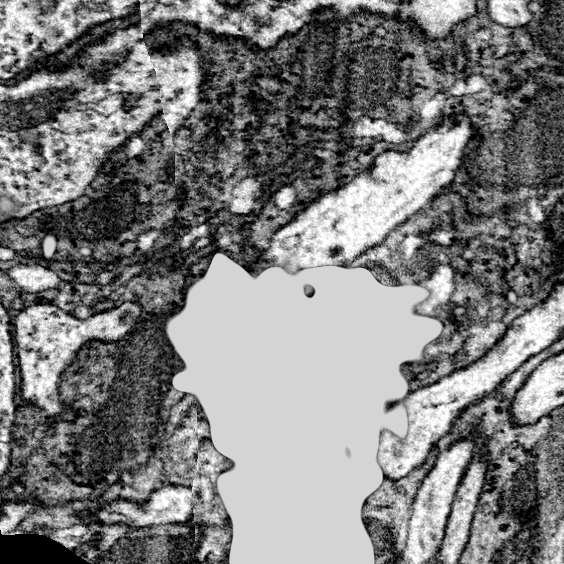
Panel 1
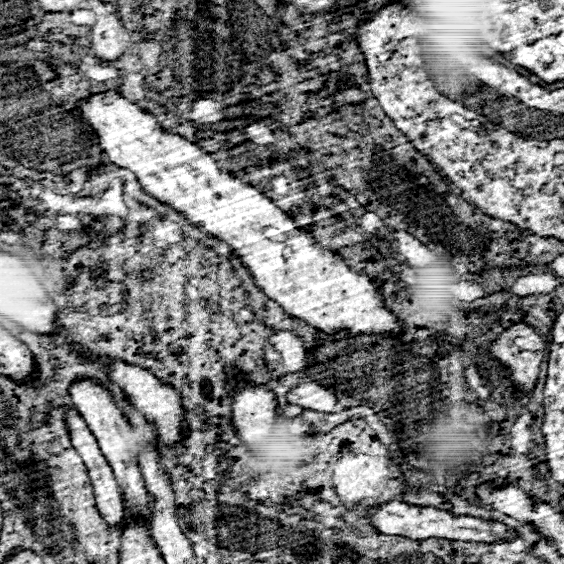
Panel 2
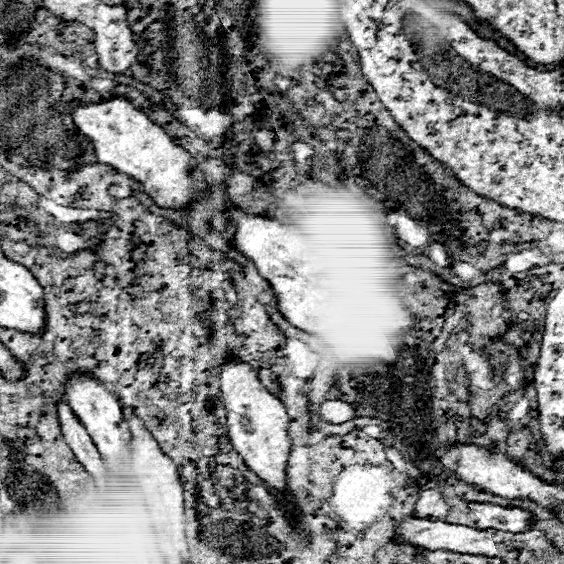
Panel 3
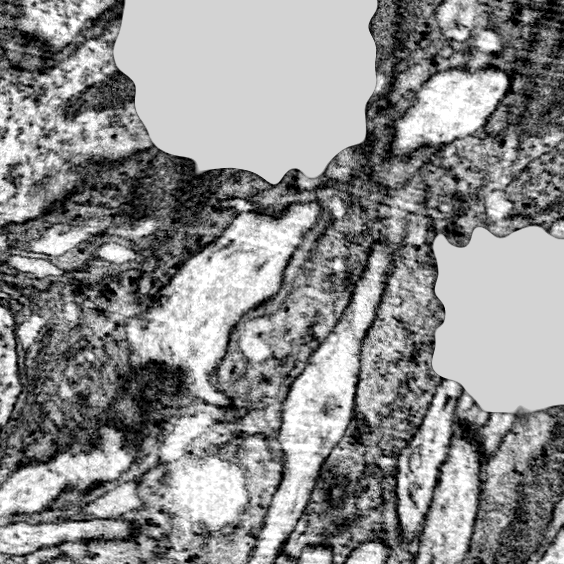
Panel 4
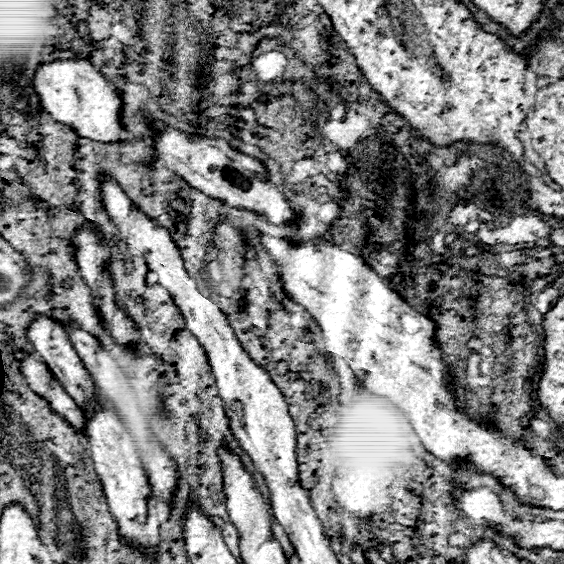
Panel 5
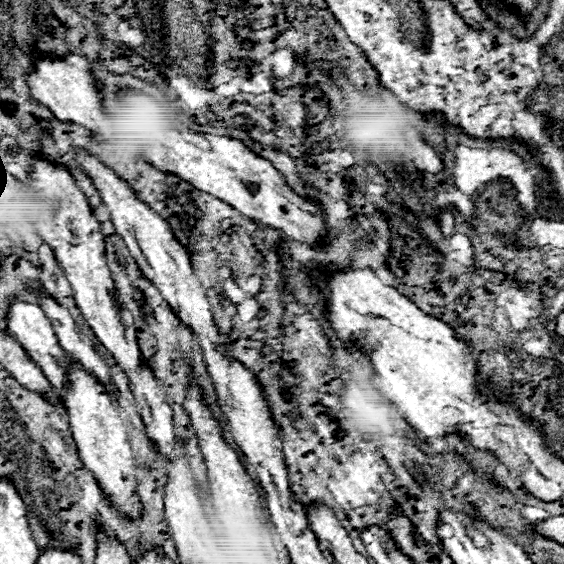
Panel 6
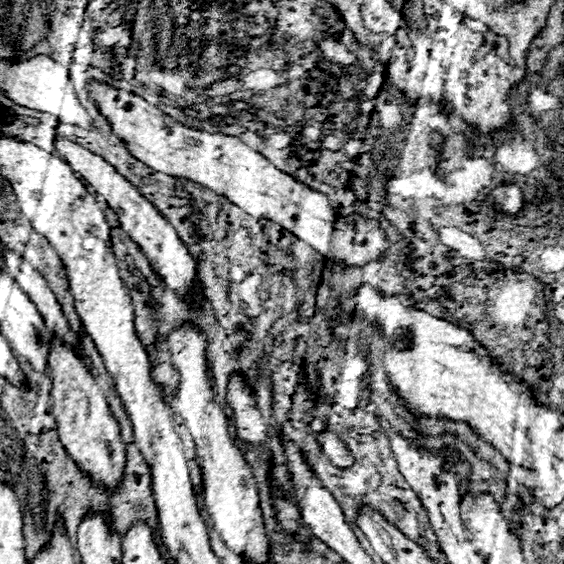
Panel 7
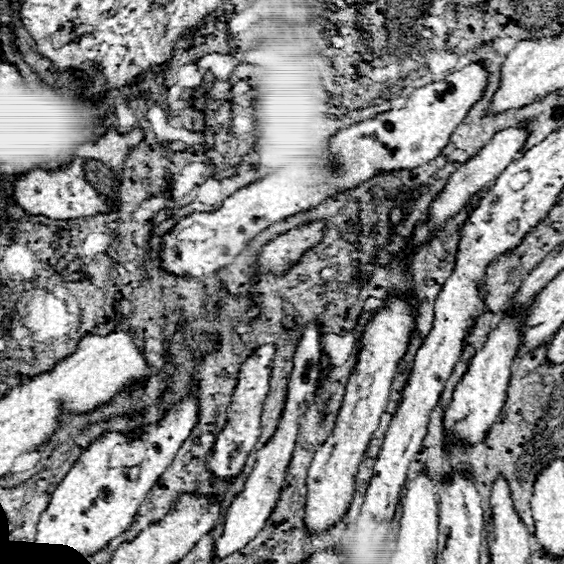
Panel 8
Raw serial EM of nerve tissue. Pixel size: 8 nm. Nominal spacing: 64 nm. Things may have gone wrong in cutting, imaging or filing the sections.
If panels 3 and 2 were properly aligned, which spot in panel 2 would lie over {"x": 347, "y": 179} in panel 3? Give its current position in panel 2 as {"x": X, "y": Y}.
{"x": 353, "y": 193}

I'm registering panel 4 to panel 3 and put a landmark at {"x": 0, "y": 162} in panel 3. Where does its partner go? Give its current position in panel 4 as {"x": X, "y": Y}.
{"x": 559, "y": 144}

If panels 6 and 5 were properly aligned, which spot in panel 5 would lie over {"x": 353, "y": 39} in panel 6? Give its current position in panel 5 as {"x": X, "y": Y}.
{"x": 344, "y": 34}

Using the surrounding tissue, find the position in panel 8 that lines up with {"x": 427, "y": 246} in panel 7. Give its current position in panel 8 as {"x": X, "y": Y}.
{"x": 135, "y": 248}

